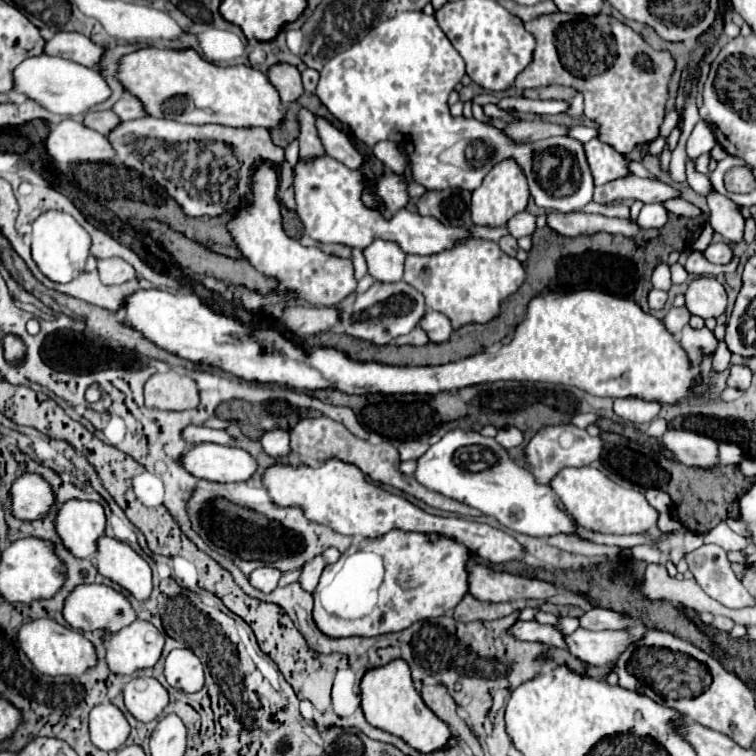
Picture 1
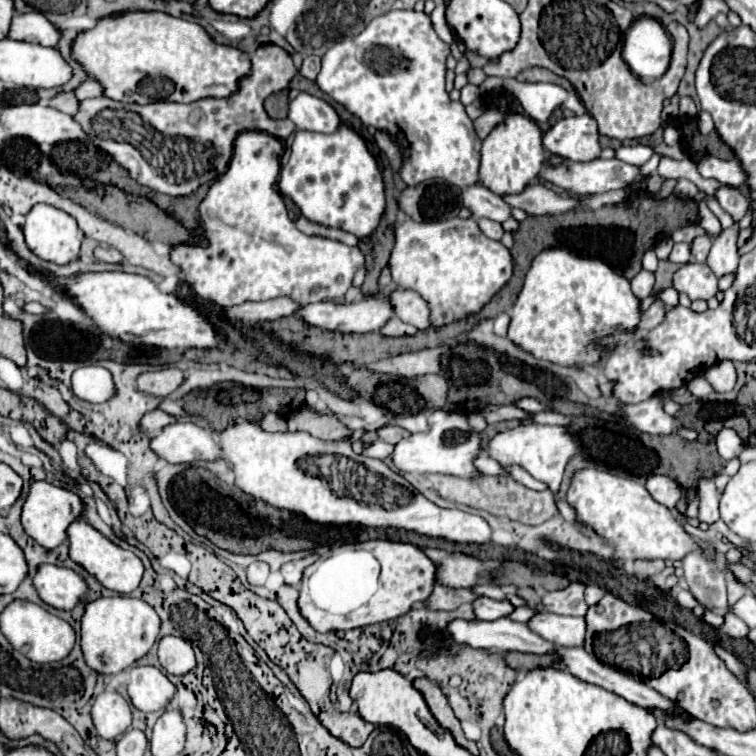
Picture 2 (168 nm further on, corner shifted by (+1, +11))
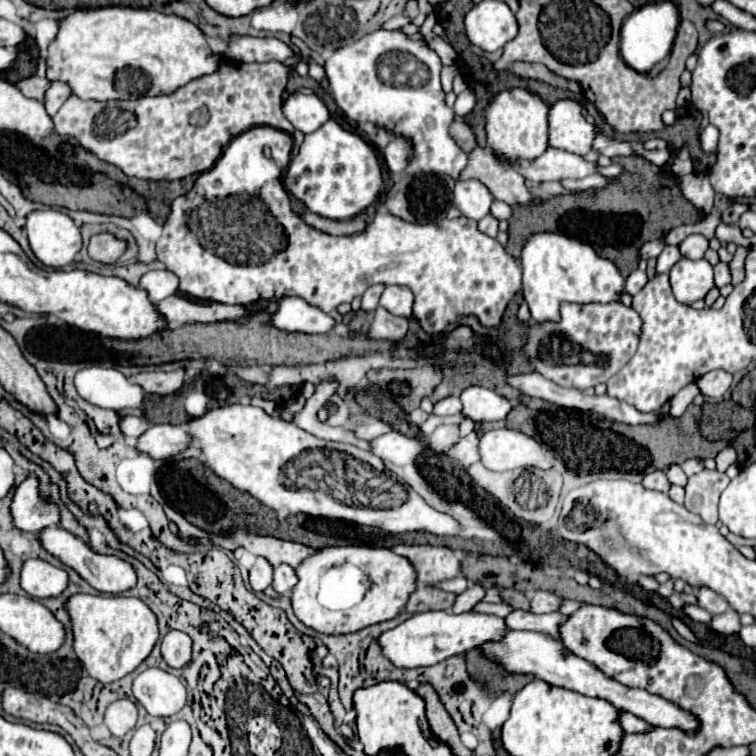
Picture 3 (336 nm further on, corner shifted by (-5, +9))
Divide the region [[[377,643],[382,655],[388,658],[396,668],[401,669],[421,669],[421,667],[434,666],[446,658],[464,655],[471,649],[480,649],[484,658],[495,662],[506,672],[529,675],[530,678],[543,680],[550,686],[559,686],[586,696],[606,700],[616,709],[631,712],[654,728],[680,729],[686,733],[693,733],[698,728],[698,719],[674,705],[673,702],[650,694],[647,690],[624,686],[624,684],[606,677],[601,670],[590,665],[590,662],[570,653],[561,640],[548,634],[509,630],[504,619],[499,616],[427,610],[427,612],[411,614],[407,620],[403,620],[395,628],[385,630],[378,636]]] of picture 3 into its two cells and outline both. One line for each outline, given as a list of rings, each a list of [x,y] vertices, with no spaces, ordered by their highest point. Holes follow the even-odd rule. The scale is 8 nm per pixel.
[[[427,610],[411,614],[407,620],[385,630],[378,636],[377,643],[382,655],[396,668],[413,669],[430,667],[456,655],[464,655],[471,649],[485,645],[485,642],[501,641],[509,628],[499,616],[480,613],[455,614],[448,610]]]
[[[508,630],[501,641],[485,642],[485,645],[478,646],[478,649],[484,658],[495,662],[506,672],[529,675],[530,678],[543,680],[550,686],[559,686],[586,696],[606,700],[616,709],[631,712],[654,728],[680,729],[686,733],[693,733],[698,728],[698,719],[674,705],[673,702],[650,694],[647,690],[624,686],[606,677],[601,670],[590,665],[590,662],[570,653],[561,640],[543,634],[543,632]]]

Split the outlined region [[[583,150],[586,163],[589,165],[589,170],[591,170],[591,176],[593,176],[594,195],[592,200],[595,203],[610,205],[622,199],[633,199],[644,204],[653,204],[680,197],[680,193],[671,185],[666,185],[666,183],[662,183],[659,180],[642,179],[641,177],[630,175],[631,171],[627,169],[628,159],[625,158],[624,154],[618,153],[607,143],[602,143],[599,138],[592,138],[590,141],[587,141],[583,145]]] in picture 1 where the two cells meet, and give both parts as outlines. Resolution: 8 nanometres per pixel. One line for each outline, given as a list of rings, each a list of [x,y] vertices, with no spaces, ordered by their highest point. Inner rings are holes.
[[[599,138],[587,141],[583,145],[583,150],[594,186],[601,186],[609,180],[630,175],[631,171],[627,169],[628,159],[624,154],[618,153],[607,143],[602,143]]]
[[[626,175],[615,180],[609,180],[601,186],[594,186],[592,200],[601,205],[614,204],[622,199],[633,199],[644,204],[653,204],[674,197],[680,197],[680,193],[671,185],[666,185],[659,180]]]

